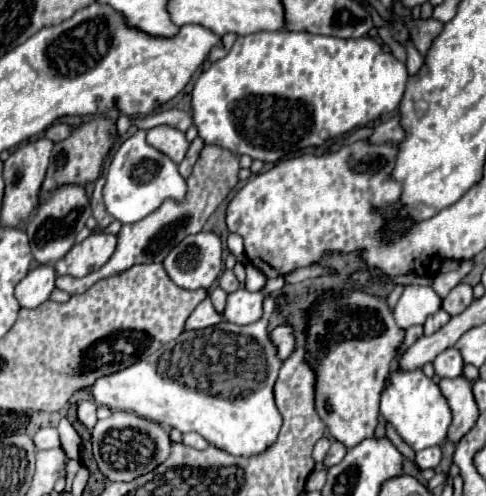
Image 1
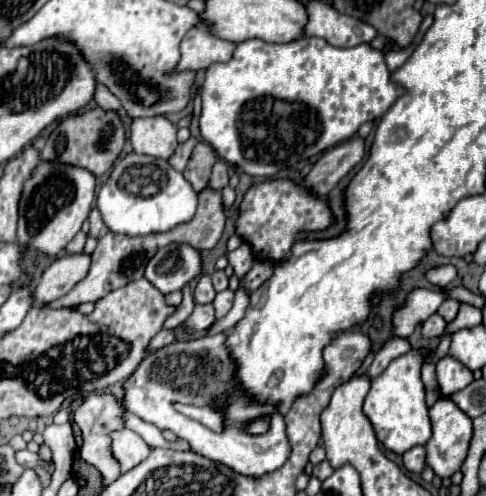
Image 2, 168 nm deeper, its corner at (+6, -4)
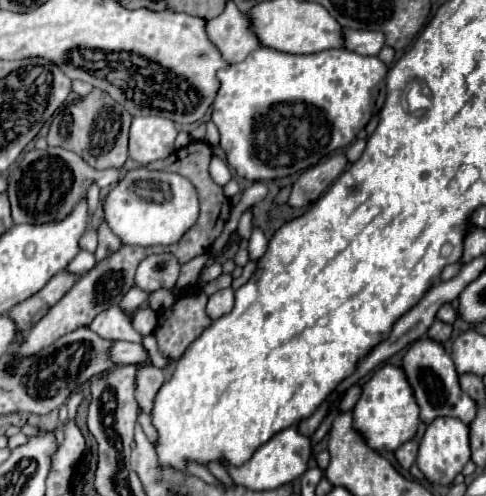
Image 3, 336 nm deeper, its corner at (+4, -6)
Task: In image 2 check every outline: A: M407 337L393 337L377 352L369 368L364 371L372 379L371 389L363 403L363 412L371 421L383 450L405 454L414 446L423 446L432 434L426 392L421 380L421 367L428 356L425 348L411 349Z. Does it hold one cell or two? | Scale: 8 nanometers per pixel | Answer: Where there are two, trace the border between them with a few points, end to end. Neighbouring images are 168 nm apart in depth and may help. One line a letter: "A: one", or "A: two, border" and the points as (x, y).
A: two, border (411, 350), (395, 357), (375, 377), (371, 378)

